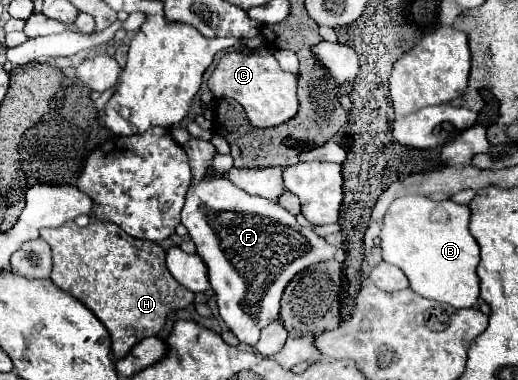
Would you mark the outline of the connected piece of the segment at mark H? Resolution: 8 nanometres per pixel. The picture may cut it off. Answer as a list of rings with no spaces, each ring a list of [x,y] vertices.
[[[70,220],[58,228],[42,228],[40,236],[52,248],[52,282],[98,316],[110,332],[116,360],[124,358],[140,340],[158,334],[172,312],[194,302],[194,292],[180,286],[168,272],[160,244],[130,238],[112,222],[92,220],[80,228]]]

